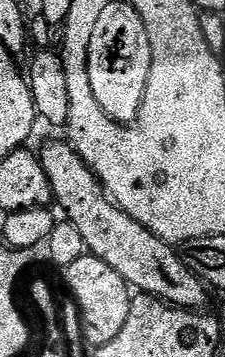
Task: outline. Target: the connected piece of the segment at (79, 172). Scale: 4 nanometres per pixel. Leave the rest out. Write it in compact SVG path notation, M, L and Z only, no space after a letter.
M69 142L50 143L40 151L42 168L52 185L53 202L62 206L65 218L84 236L89 254L96 256L108 269L116 269L120 277L135 292L155 295L173 307L202 309L207 305L207 284L184 265L181 254L171 244L156 237L123 211L106 193L105 187L94 175L94 170L80 158Z

